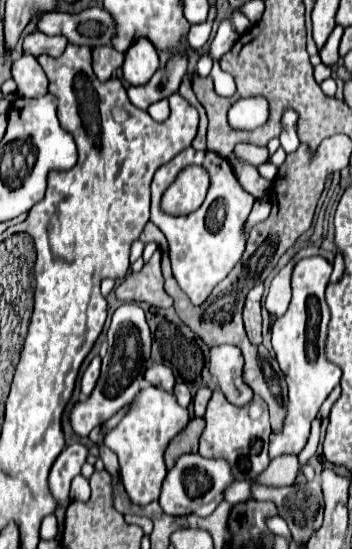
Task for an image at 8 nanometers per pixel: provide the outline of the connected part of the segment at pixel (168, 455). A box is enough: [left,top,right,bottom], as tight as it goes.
[165,418,205,468]

